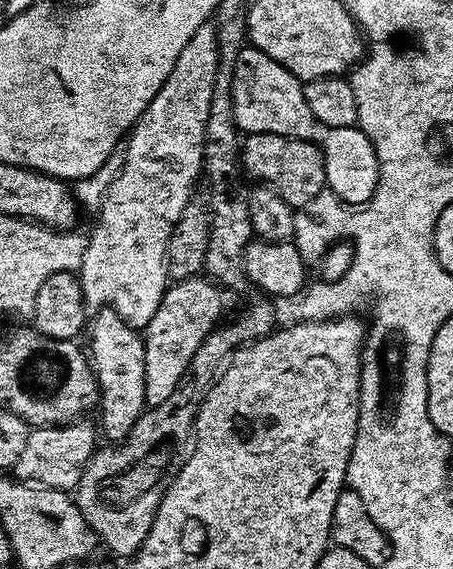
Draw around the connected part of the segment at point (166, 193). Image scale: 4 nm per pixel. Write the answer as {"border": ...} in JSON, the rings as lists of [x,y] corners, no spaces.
{"border":[[[206,23],[199,27],[199,31],[195,31],[195,35],[191,35],[187,47],[183,47],[179,59],[175,59],[175,67],[171,67],[167,83],[159,87],[155,99],[151,99],[151,103],[128,134],[121,172],[109,183],[109,190],[100,198],[101,214],[97,217],[93,234],[90,232],[87,237],[79,270],[86,306],[93,311],[114,309],[128,325],[138,331],[144,330],[151,323],[151,315],[159,311],[159,303],[170,284],[169,272],[165,266],[167,239],[171,239],[175,223],[179,223],[183,211],[194,196],[193,184],[197,177],[199,181],[203,173],[205,128],[207,115],[211,111],[211,95],[215,87],[218,63],[217,30],[212,24]]]}

